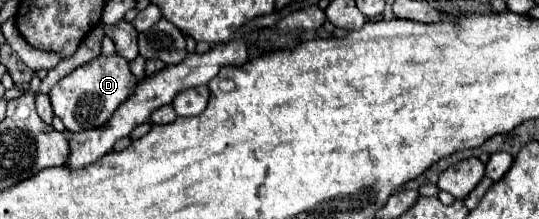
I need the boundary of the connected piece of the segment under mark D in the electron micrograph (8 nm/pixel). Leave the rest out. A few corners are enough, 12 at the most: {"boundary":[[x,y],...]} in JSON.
{"boundary":[[122,56],[78,66],[52,90],[70,132],[104,126],[138,86]]}

